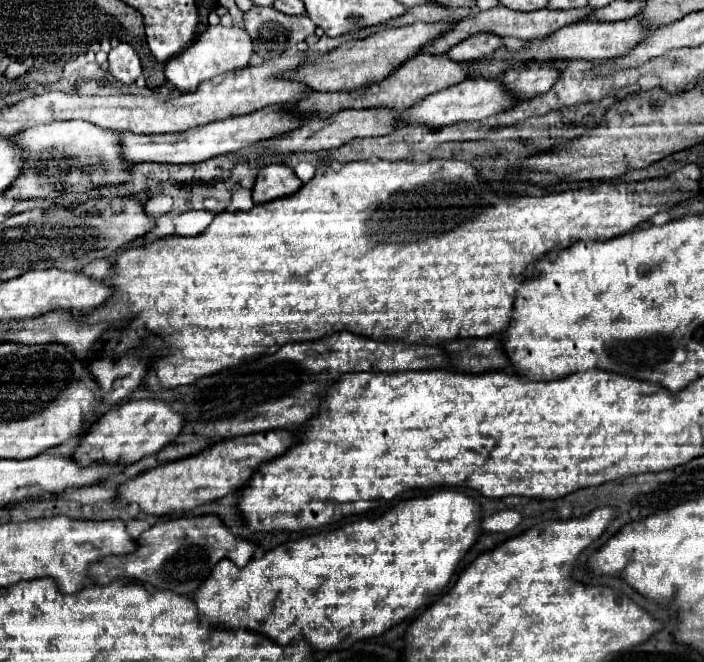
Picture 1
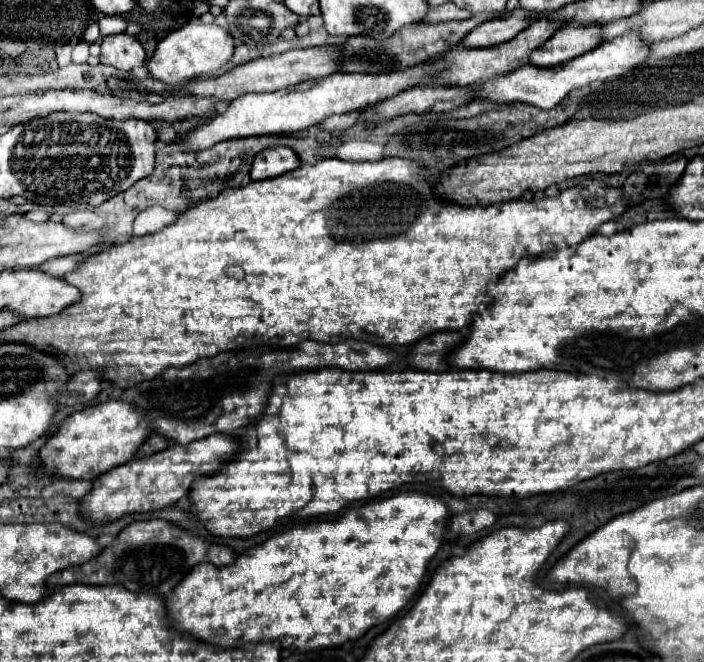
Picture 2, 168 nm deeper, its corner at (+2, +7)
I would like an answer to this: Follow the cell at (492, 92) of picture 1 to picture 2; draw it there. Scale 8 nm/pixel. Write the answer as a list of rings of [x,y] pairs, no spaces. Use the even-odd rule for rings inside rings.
[[[627,31],[625,35],[613,39],[613,43],[601,43],[593,51],[579,55],[577,59],[571,59],[569,63],[561,63],[561,67],[549,67],[549,71],[545,71],[545,67],[525,65],[511,73],[489,79],[483,85],[479,85],[477,97],[503,103],[503,105],[505,103],[529,103],[539,109],[553,109],[571,89],[625,75],[627,71],[639,67],[649,57],[649,53],[651,53],[651,43],[641,39],[635,31]]]

